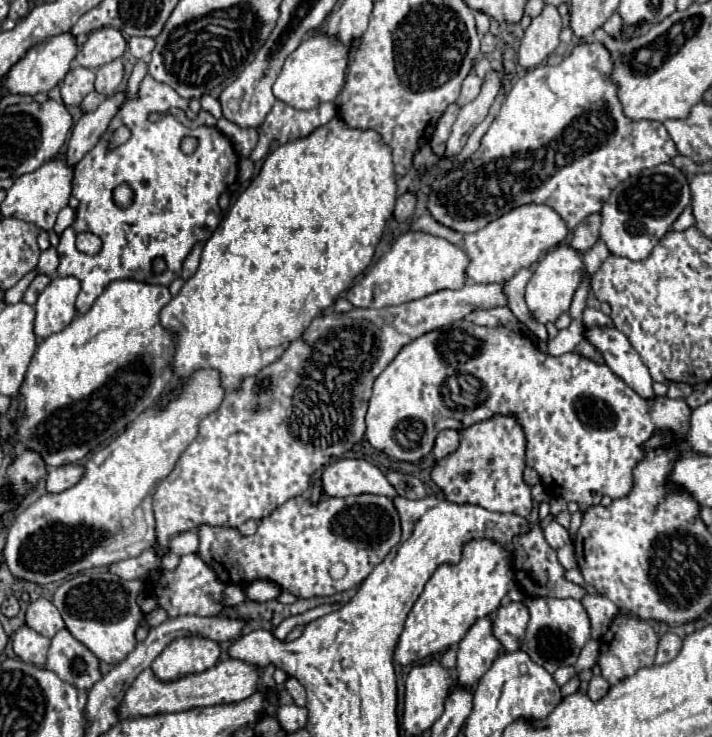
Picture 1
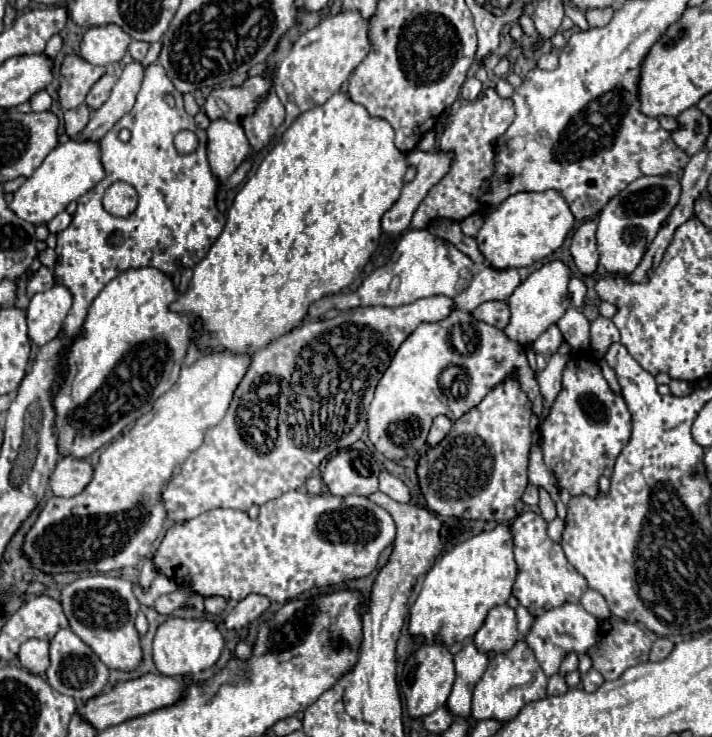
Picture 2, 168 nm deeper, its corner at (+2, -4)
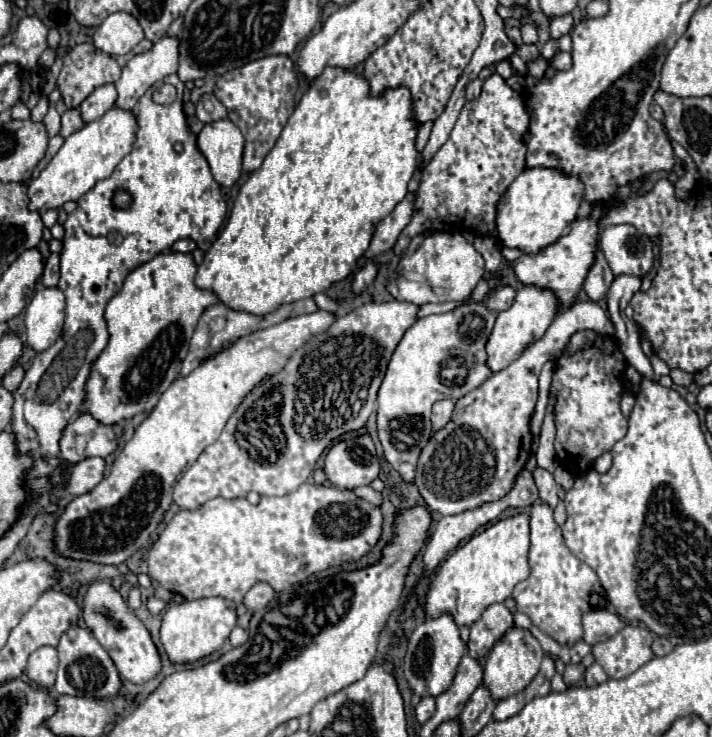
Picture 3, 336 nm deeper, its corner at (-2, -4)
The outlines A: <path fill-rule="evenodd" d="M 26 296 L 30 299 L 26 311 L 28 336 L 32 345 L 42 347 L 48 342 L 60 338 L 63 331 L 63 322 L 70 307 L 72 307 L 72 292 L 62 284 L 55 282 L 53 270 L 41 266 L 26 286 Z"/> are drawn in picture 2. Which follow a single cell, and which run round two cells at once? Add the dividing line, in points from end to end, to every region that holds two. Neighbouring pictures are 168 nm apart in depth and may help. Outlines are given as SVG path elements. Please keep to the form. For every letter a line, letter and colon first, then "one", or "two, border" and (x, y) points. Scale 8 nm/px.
A: two, border (57, 283), (38, 291), (30, 299)

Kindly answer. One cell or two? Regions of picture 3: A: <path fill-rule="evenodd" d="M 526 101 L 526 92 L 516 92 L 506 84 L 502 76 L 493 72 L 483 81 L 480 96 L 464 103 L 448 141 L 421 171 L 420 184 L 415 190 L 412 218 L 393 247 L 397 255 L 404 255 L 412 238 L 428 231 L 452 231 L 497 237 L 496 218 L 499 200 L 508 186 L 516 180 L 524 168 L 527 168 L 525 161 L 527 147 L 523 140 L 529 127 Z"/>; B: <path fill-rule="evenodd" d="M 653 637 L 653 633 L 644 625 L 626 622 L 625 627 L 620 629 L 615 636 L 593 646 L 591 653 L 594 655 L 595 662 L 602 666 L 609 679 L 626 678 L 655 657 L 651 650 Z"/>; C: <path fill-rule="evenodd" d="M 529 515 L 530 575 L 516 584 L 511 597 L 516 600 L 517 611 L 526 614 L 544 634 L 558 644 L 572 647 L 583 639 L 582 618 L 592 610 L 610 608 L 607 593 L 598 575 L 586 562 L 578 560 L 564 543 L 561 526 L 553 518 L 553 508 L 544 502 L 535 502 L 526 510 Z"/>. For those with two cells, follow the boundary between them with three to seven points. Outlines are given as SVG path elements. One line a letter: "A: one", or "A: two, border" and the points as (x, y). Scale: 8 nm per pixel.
A: one
B: one
C: one

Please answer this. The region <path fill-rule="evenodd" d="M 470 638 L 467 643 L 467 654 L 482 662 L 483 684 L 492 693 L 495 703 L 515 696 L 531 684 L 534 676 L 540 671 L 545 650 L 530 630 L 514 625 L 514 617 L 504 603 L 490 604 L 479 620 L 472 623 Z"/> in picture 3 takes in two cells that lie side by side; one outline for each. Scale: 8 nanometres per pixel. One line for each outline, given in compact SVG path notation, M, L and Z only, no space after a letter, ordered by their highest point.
M504 603L490 604L479 620L472 623L467 654L479 662L484 662L495 642L500 640L514 625L514 617Z
M512 625L512 628L495 642L482 662L483 684L492 693L492 699L495 700L495 703L498 703L499 700L505 700L509 696L515 696L527 688L534 676L540 671L544 656L545 650L541 648L540 642L530 633L530 630Z

